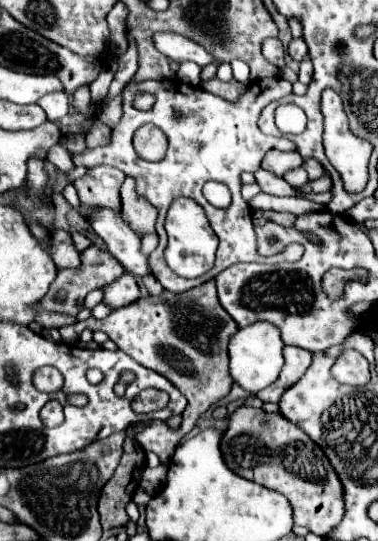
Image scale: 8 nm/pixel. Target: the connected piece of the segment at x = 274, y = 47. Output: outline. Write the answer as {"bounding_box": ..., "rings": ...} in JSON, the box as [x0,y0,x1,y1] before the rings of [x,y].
{"bounding_box":[262,39,284,67],"rings":[[[266,39],[262,45],[262,55],[276,67],[284,67],[284,47],[278,39]]]}

